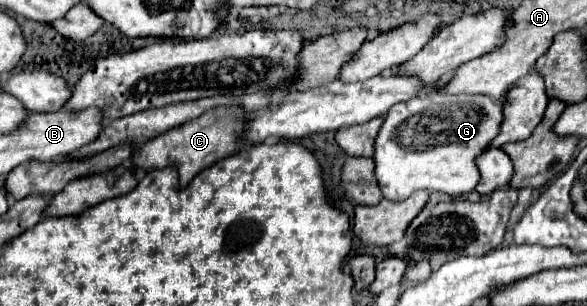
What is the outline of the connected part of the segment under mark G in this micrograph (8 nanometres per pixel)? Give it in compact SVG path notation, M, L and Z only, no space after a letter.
M436 93L424 99L398 103L376 139L376 179L386 199L404 201L414 191L442 191L466 195L480 181L476 157L500 133L502 105L488 95L448 95Z

